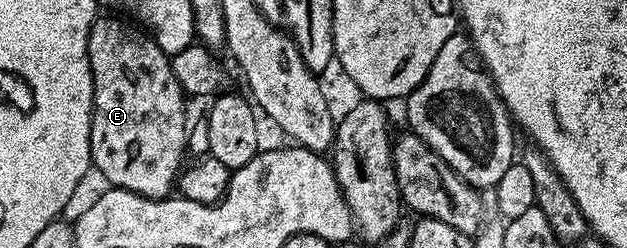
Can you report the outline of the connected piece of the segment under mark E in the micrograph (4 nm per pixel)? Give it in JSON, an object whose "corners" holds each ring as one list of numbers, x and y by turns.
{"corners":[[97,17,88,39,88,61,92,67,92,162,95,171,100,171,111,187,125,188,151,200,162,200,171,193,168,192,171,188,173,191,178,169,186,160,189,130,184,117,186,94,174,78,170,56,159,48,151,35,119,17,113,17]]}

